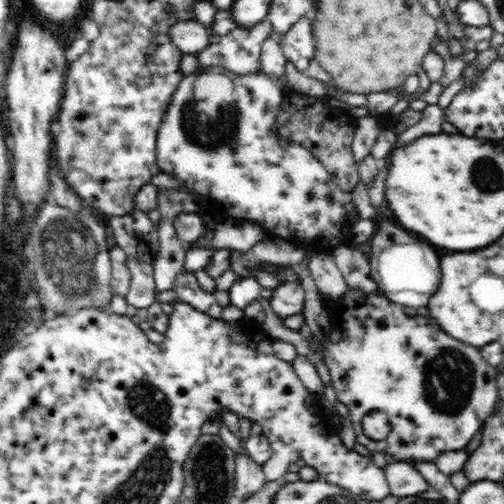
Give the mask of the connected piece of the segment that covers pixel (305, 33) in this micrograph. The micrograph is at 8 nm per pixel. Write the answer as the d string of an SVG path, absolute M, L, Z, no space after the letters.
M303 17L296 21L286 34L277 38L284 56L293 62L300 72L305 73L313 60L314 52L314 37L312 37L310 19Z

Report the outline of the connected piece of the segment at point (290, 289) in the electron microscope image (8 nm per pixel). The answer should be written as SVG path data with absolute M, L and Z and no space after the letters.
M294 281L279 284L273 289L269 303L281 319L300 314L304 308L304 289L300 283L294 283Z

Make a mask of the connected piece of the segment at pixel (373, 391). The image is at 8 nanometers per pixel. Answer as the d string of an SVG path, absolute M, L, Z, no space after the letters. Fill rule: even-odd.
M362 288L356 292L356 290L350 290L348 294L342 294L338 296L338 300L328 300L327 314L330 316L346 316L346 334L342 332L342 328L338 326L338 332L332 332L330 334L330 342L326 344L326 350L322 350L323 361L326 362L326 367L329 370L331 377L331 385L333 386L337 401L343 403L350 410L349 417L351 418L351 423L354 426L354 431L357 437L357 443L367 447L370 451L383 452L387 456L391 455L395 460L398 461L409 461L409 462L433 462L436 460L440 454L444 452L450 452L454 450L462 450L466 448L469 442L474 438L474 435L479 430L483 429L483 424L485 420L494 413L494 410L498 404L498 382L496 378L498 377L498 368L490 366L484 356L480 354L478 348L470 346L470 344L460 344L460 340L454 340L452 336L448 336L446 332L442 332L440 325L430 316L421 316L417 314L411 314L404 306L398 306L398 303L392 302L388 297L380 292L372 292L366 296L366 292ZM374 410L382 410L386 413L388 420L390 421L390 434L386 436L386 440L371 440L366 437L363 430L362 418L368 415Z

